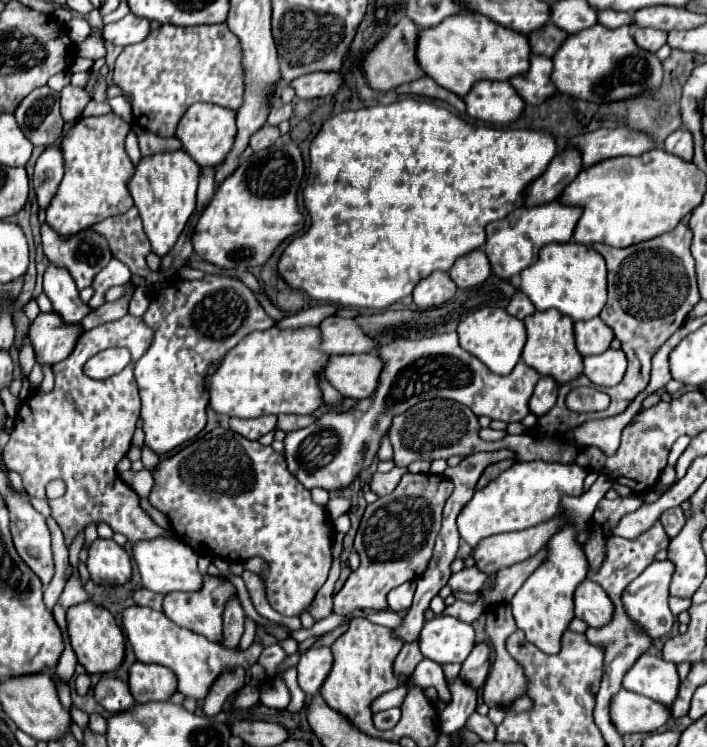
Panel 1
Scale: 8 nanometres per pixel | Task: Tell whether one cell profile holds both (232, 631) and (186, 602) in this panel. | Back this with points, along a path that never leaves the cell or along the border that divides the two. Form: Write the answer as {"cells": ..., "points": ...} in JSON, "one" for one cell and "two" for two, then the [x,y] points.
{"cells":"two","points":[[221,644],[221,641],[223,640],[222,616],[225,608],[225,603],[229,601],[231,597],[236,596]]}

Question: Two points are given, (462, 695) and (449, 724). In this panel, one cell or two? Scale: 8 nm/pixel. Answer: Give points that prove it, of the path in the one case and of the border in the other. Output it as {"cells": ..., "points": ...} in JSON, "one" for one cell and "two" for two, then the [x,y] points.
{"cells":"one","points":[[461,710]]}

